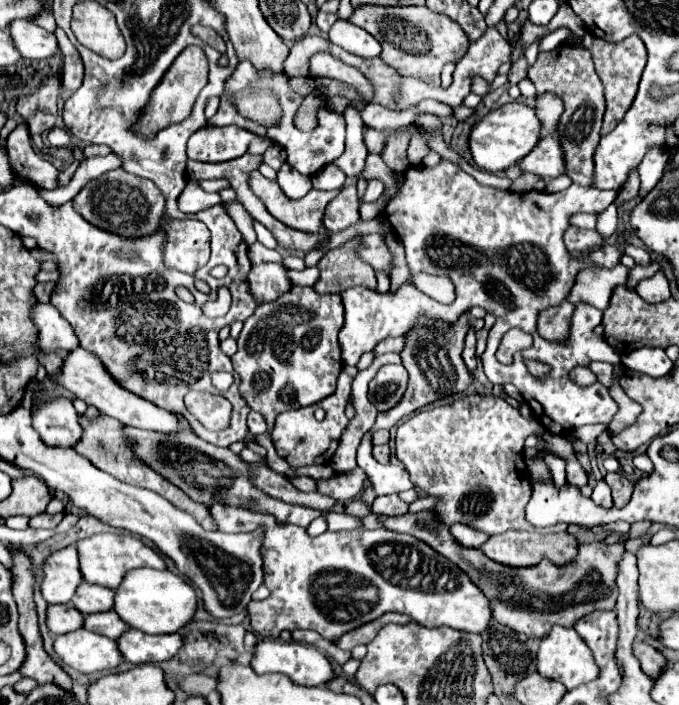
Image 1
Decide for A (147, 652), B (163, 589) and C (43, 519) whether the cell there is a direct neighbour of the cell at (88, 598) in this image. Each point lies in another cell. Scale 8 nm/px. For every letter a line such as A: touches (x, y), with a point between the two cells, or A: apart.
A: apart
B: touches (113, 600)
C: apart

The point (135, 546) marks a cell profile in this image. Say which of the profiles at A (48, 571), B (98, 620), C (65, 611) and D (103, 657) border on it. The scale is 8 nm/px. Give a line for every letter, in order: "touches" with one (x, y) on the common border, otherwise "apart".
A: touches (78, 562)
B: apart
C: apart
D: apart

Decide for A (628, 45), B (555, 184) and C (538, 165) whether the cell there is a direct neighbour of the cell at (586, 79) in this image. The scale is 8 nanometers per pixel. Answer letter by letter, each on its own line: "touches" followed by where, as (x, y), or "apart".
A: touches (601, 85)
B: touches (569, 178)
C: touches (560, 153)

